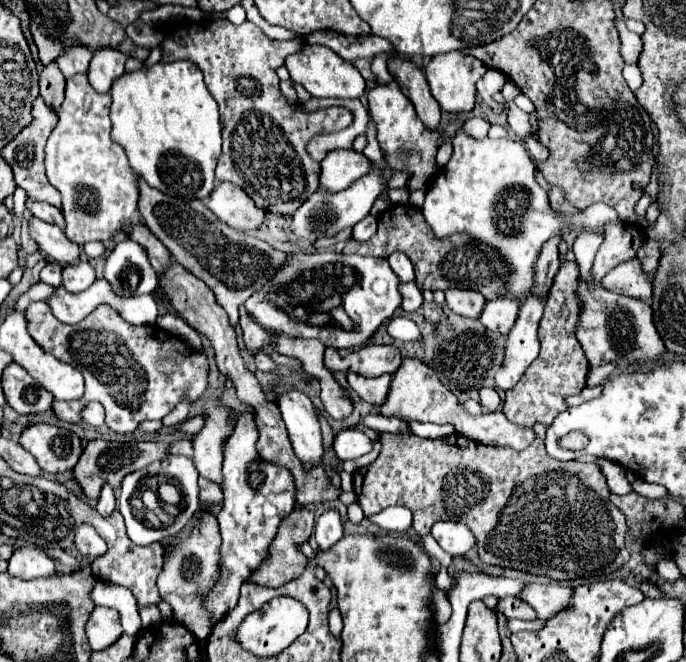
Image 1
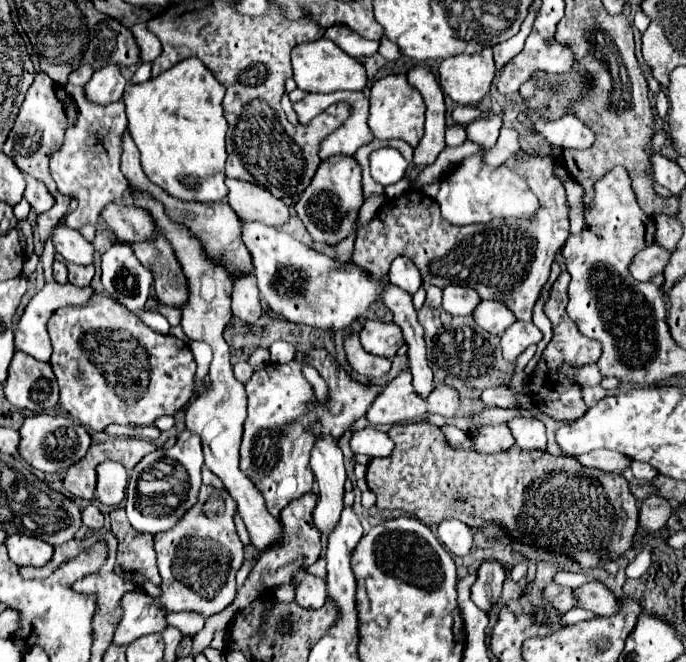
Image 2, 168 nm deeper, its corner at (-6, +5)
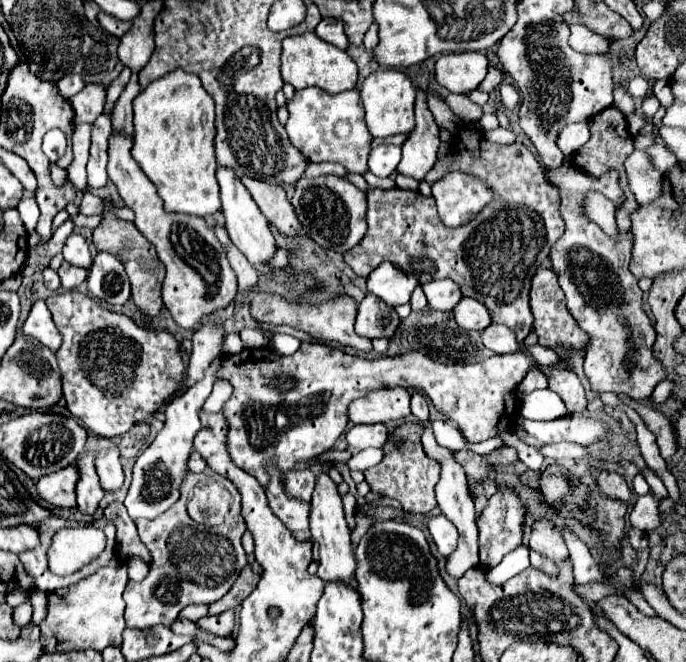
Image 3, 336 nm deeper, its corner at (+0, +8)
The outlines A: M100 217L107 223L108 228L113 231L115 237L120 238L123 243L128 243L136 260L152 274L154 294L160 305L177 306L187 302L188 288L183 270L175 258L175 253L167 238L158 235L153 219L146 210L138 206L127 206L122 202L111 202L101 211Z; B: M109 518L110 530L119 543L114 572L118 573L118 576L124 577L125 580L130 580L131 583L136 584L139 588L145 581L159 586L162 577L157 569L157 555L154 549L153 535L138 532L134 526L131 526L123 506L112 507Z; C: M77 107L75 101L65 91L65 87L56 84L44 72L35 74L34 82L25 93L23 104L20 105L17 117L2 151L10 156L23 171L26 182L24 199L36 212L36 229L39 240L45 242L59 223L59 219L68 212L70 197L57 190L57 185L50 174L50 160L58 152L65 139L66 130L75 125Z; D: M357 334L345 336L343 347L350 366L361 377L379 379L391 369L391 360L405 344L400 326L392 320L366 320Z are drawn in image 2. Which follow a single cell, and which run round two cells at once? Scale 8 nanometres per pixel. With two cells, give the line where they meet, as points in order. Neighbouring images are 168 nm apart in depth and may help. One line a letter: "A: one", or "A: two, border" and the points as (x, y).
A: two, border (157, 235), (146, 240), (131, 240), (127, 242)
B: one
C: two, border (24, 173), (26, 172), (36, 177), (54, 200), (53, 205), (49, 209), (37, 214)
D: two, border (359, 335), (360, 343), (367, 351), (374, 355), (385, 356), (391, 359)

